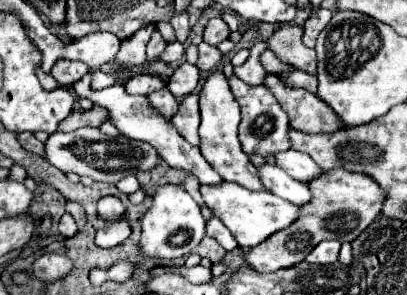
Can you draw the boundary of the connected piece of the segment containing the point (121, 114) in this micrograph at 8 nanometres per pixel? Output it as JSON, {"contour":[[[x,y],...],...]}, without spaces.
{"contour":[[[86,74],[80,82],[74,84],[74,92],[80,96],[80,98],[90,98],[94,104],[106,108],[110,112],[110,122],[128,138],[132,140],[140,140],[140,142],[148,142],[150,146],[154,146],[160,154],[160,158],[164,158],[168,162],[168,166],[176,168],[176,170],[184,170],[184,172],[192,172],[200,184],[220,184],[222,178],[218,176],[218,172],[204,160],[200,148],[188,144],[180,134],[178,130],[172,126],[170,118],[164,118],[150,102],[146,96],[132,96],[124,90],[124,86],[116,84],[116,86],[108,86],[100,92],[94,92],[90,88],[90,74]]]}

